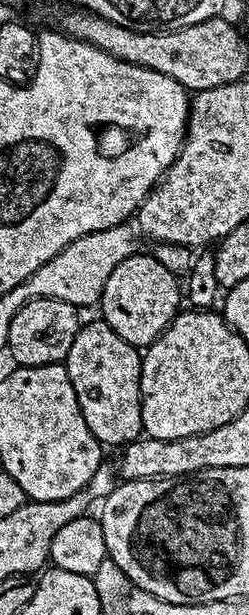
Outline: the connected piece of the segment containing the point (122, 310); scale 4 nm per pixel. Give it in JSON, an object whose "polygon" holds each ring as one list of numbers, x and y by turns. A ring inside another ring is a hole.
{"polygon":[[151,254,141,255,129,256,111,270,111,278,107,278,99,301,100,319,109,324,119,338,134,346,148,346,157,339,183,304,183,292,175,273]]}

